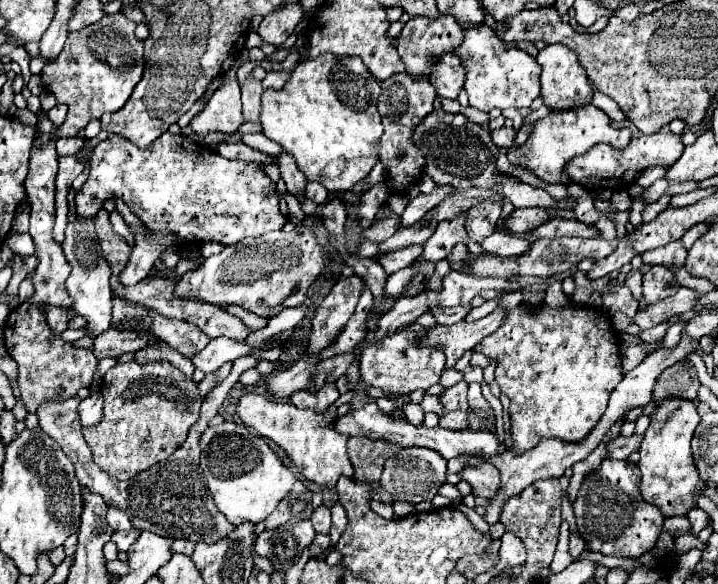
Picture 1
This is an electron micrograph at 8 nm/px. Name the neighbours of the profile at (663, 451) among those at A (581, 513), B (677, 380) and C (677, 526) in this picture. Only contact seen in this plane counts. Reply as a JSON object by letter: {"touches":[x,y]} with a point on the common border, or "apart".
{"A":{"touches":[643,498]},"B":{"touches":[675,396]},"C":{"touches":[675,516]}}

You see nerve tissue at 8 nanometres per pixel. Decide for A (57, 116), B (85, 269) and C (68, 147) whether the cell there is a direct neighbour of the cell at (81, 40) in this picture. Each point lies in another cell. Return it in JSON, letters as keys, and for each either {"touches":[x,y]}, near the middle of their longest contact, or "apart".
{"A":{"touches":[66,112]},"B":"apart","C":{"touches":[67,137]}}

